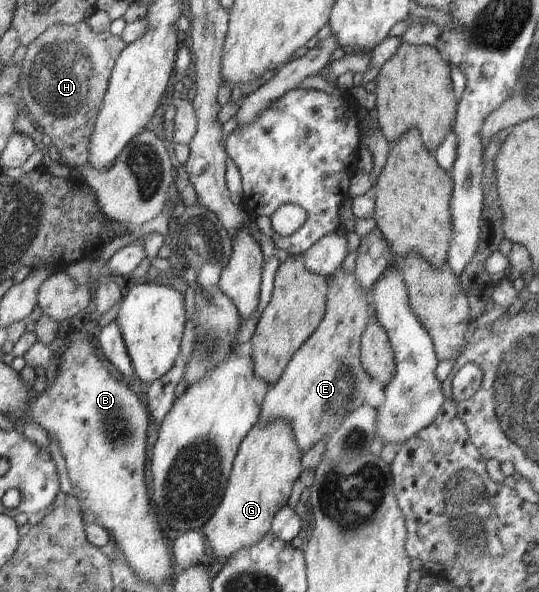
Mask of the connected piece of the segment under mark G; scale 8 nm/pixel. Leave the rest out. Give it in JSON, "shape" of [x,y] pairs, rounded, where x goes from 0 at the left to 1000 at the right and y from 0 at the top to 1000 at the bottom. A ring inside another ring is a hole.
{"shape":[[[482,709],[447,747],[408,855],[375,892],[399,944],[423,944],[449,924],[468,924],[497,897],[519,860],[531,855],[540,828],[558,802],[558,769],[540,720],[525,709]]]}

